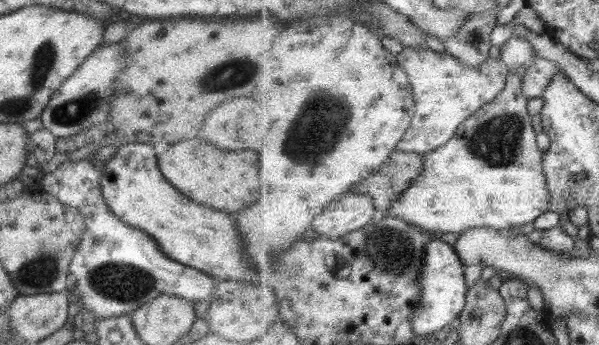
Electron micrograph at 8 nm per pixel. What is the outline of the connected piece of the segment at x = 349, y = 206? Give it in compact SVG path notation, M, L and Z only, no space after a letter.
M346 193L341 200L330 200L326 211L324 211L313 224L313 229L319 235L328 235L334 239L340 239L348 233L360 230L364 226L372 223L376 216L376 203L374 197L370 195L360 195L356 193Z

